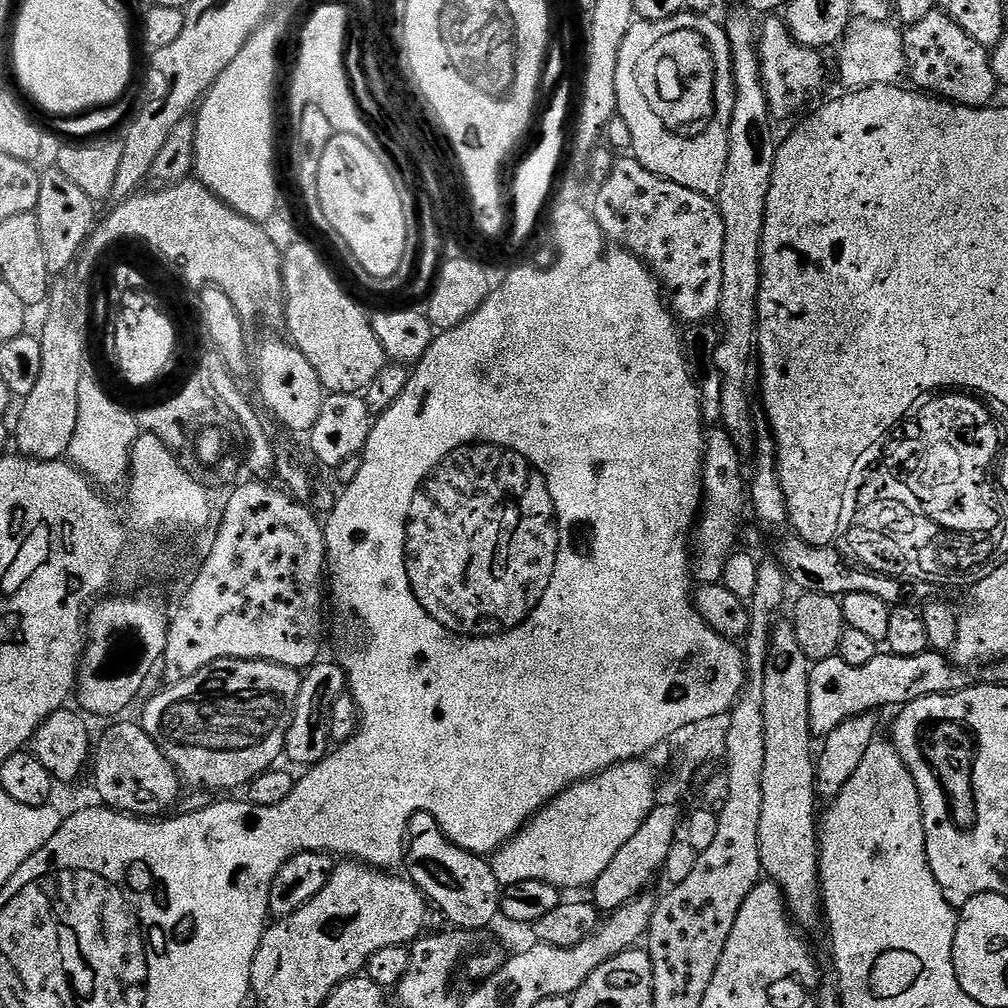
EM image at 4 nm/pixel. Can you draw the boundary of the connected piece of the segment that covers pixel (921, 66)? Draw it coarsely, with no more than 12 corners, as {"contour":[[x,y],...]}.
{"contour":[[933,10],[902,37],[917,89],[993,103],[989,49]]}

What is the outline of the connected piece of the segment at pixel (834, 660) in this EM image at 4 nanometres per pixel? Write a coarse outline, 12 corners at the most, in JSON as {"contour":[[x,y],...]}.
{"contour":[[931,650],[837,655],[808,674],[810,730],[961,692],[971,671]]}

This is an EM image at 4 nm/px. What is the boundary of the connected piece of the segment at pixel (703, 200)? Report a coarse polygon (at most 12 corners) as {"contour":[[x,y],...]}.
{"contour":[[631,155],[592,217],[659,280],[677,321],[722,298],[717,201]]}

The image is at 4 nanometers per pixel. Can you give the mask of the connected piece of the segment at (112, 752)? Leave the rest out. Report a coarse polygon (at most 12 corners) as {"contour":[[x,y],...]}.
{"contour":[[139,724],[94,748],[107,807],[160,818],[182,781]]}

